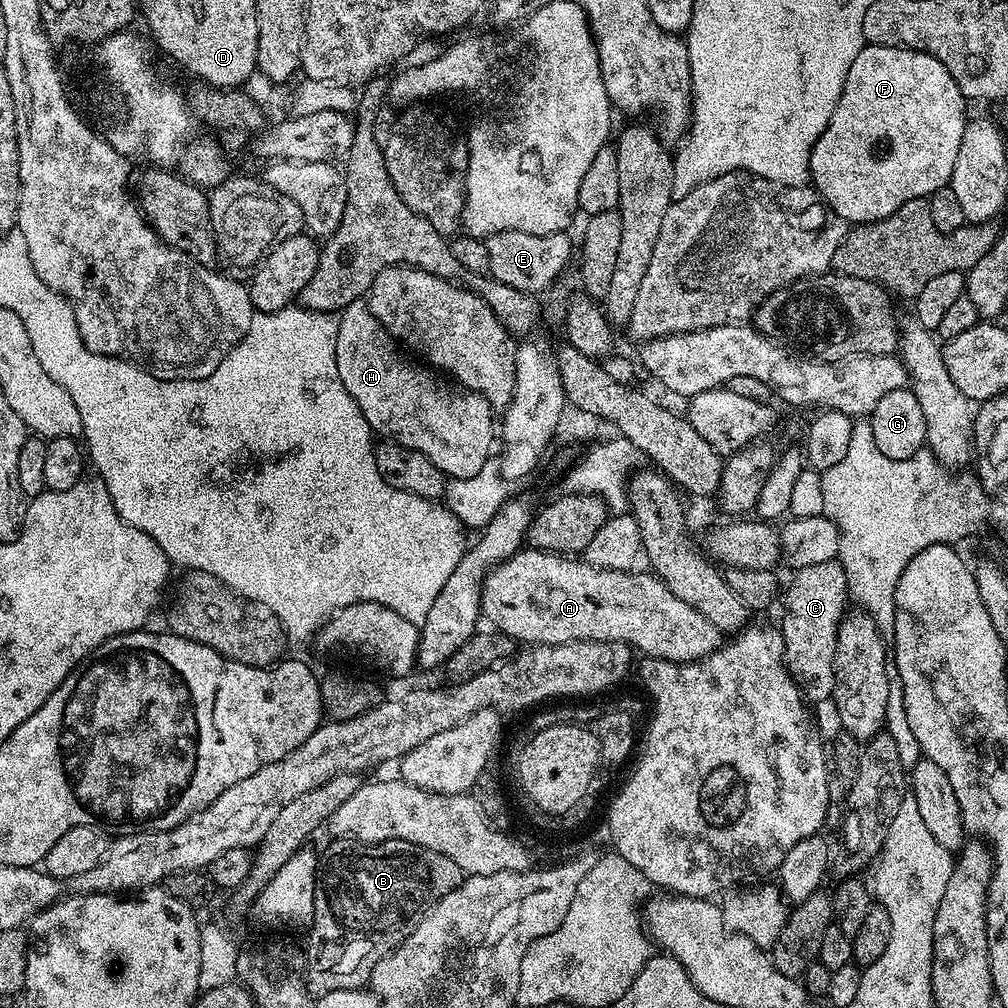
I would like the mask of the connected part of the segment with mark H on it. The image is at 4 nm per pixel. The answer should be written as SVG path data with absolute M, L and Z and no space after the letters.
M367 299L355 300L350 302L350 306L340 309L336 325L338 378L342 378L342 386L346 386L350 398L354 398L371 431L385 441L422 454L445 477L460 480L460 412L448 412L450 396L436 396L436 392L442 392L442 386L448 385L449 381L437 375L431 367L419 368L411 364L403 356L405 353L398 347L397 341L380 325L378 318L374 318Z

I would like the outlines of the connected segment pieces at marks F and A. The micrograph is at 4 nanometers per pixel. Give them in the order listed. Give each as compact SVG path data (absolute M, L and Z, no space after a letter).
M865 43L862 51L854 58L850 78L844 84L840 101L836 104L836 109L826 130L812 147L810 154L811 183L819 192L820 199L849 225L855 226L886 218L890 214L894 214L894 210L898 210L898 206L902 206L906 202L923 200L931 196L934 190L949 187L954 174L954 161L958 158L958 146L962 144L962 134L966 123L964 107L966 107L966 101L962 90L958 90L958 82L954 82L954 78L950 78L950 70L946 70L946 66L942 66L942 62L938 62L938 58L925 52L916 52L913 48L891 48L885 44Z
M531 546L525 547L523 550L514 553L508 560L503 560L501 564L496 565L487 576L484 577L483 585L480 589L480 611L485 621L489 620L491 627L497 633L505 636L511 636L513 641L520 642L525 640L525 645L535 646L538 644L569 644L575 640L617 640L619 637L624 639L635 640L637 644L642 646L640 652L645 657L654 660L669 660L675 664L695 664L701 660L707 660L708 657L719 652L722 647L722 633L718 630L718 626L714 626L714 622L710 622L706 618L702 618L702 614L698 614L698 610L694 610L694 606L690 606L686 602L679 600L672 591L667 588L660 579L655 575L635 576L635 571L615 572L614 570L602 570L591 566L585 566L583 563L568 562L568 559L561 555L550 552L541 552Z

